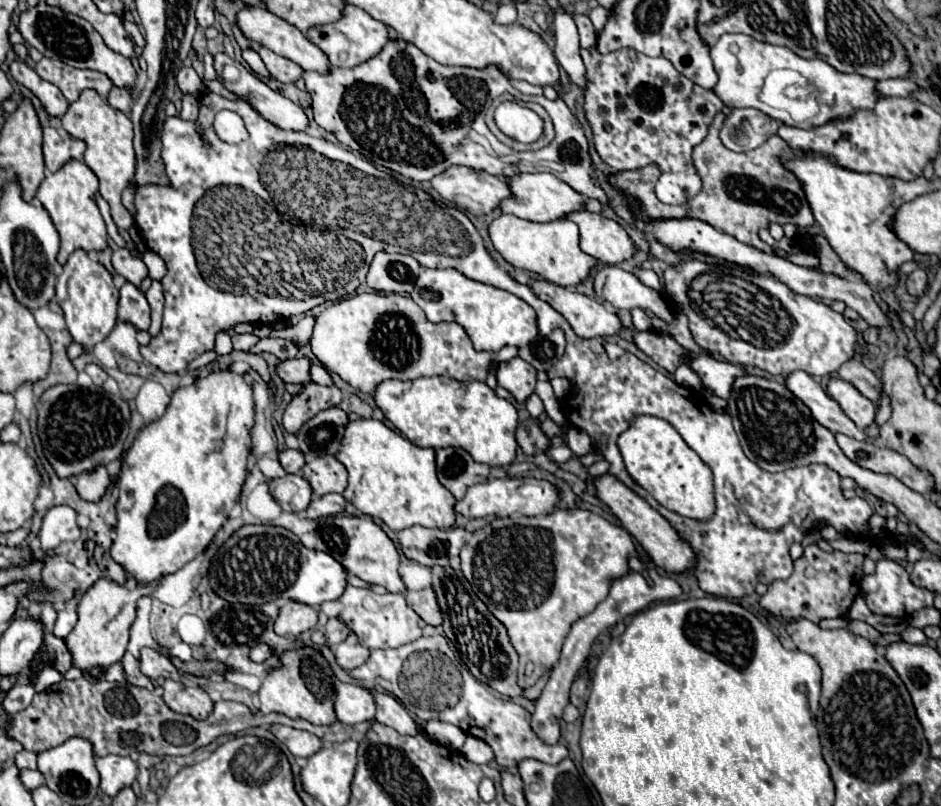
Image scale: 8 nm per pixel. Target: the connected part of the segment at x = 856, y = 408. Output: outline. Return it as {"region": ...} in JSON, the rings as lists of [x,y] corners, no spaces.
{"region":[[[830,377],[826,385],[826,393],[838,401],[842,411],[860,427],[866,429],[870,423],[874,423],[876,405],[866,399],[852,383],[842,381],[840,377]]]}

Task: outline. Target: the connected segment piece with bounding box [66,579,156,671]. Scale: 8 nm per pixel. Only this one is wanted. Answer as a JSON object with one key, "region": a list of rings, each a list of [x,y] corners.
{"region":[[[98,579],[80,599],[78,603],[78,623],[66,637],[68,649],[74,657],[74,665],[82,671],[90,667],[108,667],[124,657],[128,645],[128,631],[136,619],[136,603],[144,595],[152,595],[156,583],[138,585],[136,589],[128,589],[112,579]]]}

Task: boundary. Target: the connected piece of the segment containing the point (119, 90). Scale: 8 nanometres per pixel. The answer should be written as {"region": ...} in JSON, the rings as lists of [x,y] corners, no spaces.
{"region":[[[114,87],[108,103],[110,103],[114,109],[128,111],[130,105],[132,105],[132,99],[134,99],[134,97],[132,97],[132,89],[128,89],[128,87]]]}

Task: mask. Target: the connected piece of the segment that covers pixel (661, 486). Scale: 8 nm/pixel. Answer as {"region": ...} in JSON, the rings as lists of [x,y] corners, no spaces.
{"region":[[[642,415],[618,439],[630,477],[644,487],[660,505],[690,519],[706,521],[714,513],[712,471],[702,459],[684,443],[678,431],[664,419]]]}

